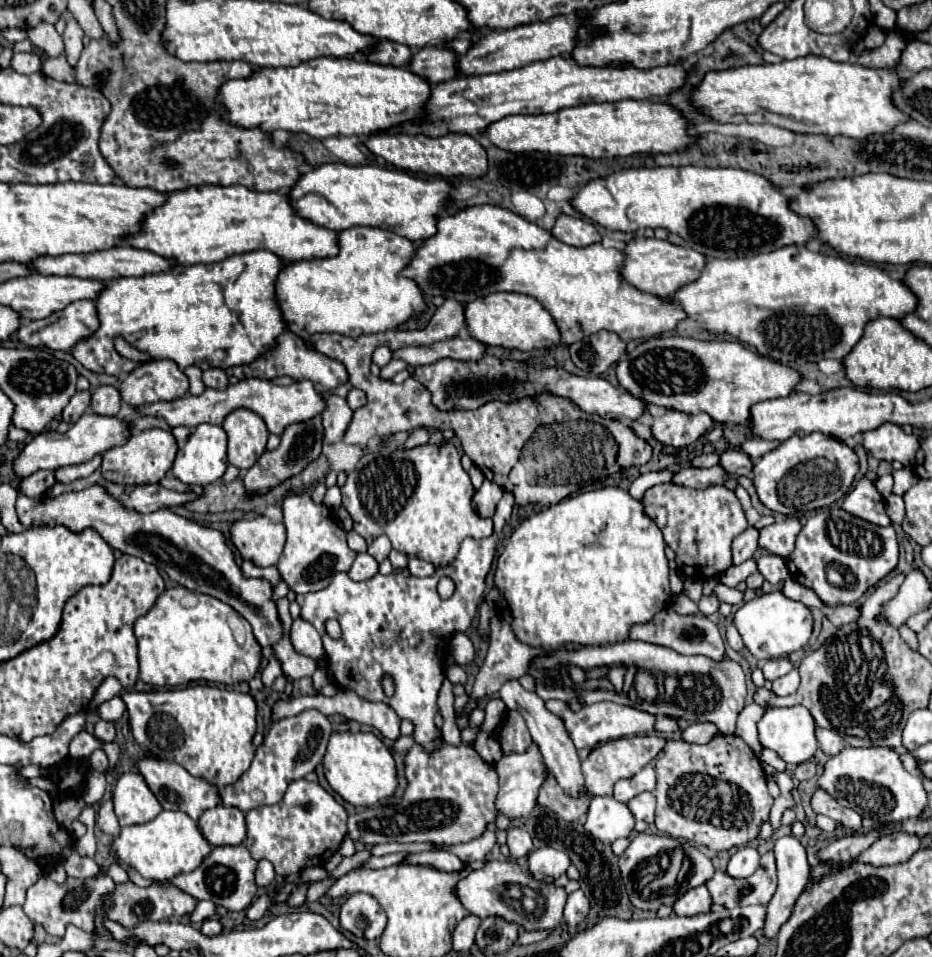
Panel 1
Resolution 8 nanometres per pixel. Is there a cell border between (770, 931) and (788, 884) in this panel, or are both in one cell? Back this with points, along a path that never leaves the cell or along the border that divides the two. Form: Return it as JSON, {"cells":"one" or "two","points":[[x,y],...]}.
{"cells":"one","points":[[776,908]]}

